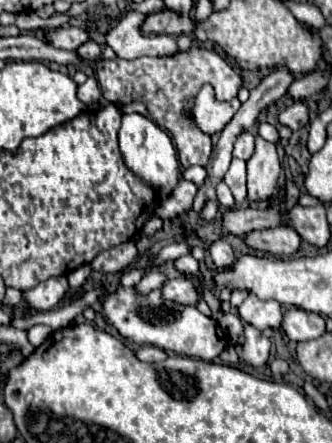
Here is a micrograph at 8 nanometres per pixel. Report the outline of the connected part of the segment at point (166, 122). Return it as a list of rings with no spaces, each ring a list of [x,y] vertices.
[[[191,47],[189,51],[177,51],[169,57],[139,57],[133,61],[115,57],[115,59],[97,59],[95,75],[103,97],[113,105],[129,105],[133,101],[141,101],[147,105],[149,117],[161,127],[169,129],[173,141],[177,145],[179,163],[187,169],[191,165],[207,165],[209,155],[213,153],[211,135],[201,133],[189,113],[193,111],[195,97],[199,89],[209,83],[215,89],[215,99],[225,101],[227,97],[235,97],[243,87],[241,77],[215,53],[203,47]]]

